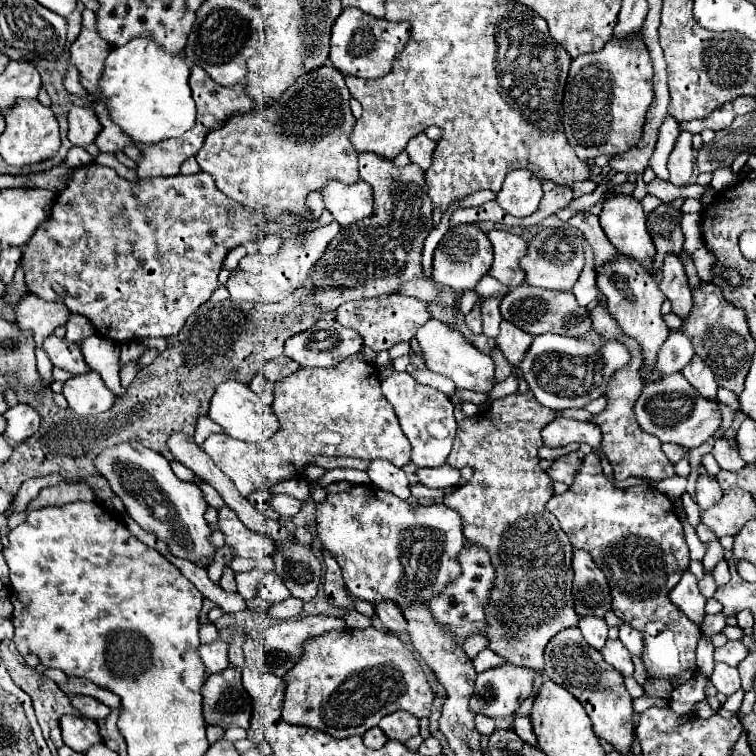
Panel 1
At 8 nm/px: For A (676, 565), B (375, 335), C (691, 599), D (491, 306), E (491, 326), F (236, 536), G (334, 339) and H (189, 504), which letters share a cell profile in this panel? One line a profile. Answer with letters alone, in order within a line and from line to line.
A
B
C
D E
F
G
H

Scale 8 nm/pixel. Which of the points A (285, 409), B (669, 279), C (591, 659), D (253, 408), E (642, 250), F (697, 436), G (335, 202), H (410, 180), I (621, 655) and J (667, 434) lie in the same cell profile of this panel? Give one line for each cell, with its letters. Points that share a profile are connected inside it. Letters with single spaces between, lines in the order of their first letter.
A
B
C
D
E
F J
G
H
I

